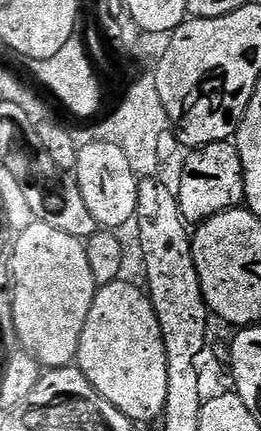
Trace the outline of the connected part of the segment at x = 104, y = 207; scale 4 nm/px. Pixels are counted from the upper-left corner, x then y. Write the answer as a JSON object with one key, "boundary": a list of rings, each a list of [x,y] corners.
{"boundary":[[[88,141],[88,146],[84,145],[79,151],[79,159],[73,171],[73,177],[76,184],[81,188],[81,196],[85,196],[85,205],[89,207],[89,212],[93,212],[98,225],[103,228],[120,228],[132,221],[137,208],[137,196],[139,195],[139,178],[133,172],[133,168],[129,168],[129,159],[125,156],[125,152],[121,152],[121,148],[117,148],[117,144],[109,144],[108,142]]]}

